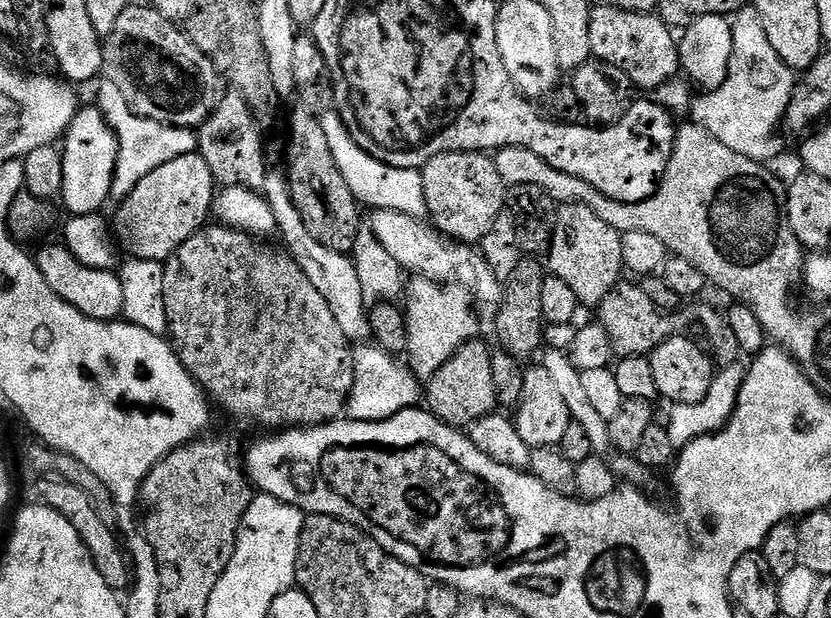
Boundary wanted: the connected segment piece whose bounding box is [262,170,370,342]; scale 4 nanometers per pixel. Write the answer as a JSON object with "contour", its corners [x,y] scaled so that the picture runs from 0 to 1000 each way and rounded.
{"contour":[[[324,277],[318,290],[315,316],[327,335],[332,375],[342,380],[341,400],[347,413],[353,414],[359,424],[359,430],[378,456],[378,464],[383,468],[383,476],[392,482],[392,490],[402,508],[402,516],[407,528],[412,528],[412,540],[416,540],[420,552],[438,553],[444,549],[443,508],[444,500],[439,497],[436,479],[436,464],[431,450],[431,437],[425,427],[422,413],[403,408],[383,392],[373,372],[368,372],[368,359],[363,359],[363,346],[359,346],[359,333],[354,333],[351,316],[347,306],[347,286],[341,277]]]}

